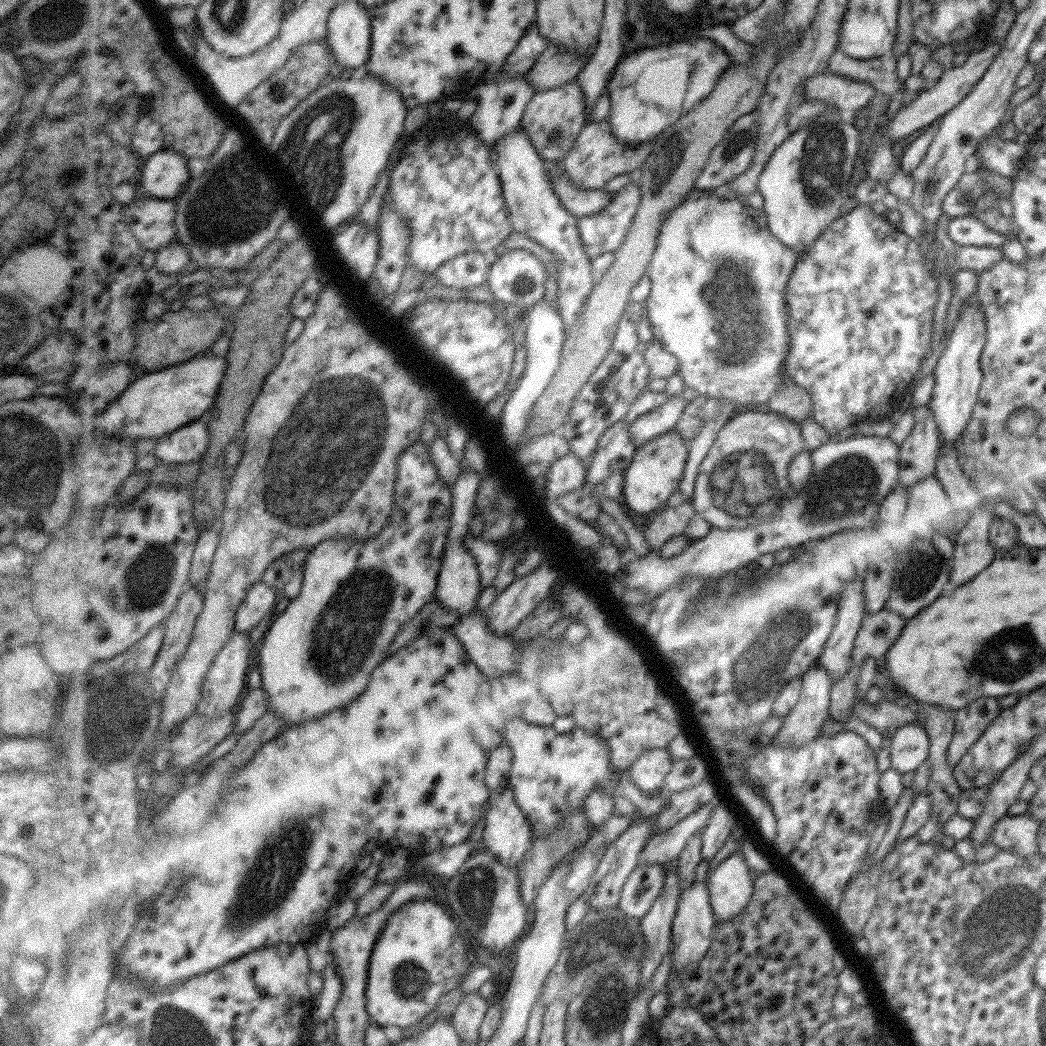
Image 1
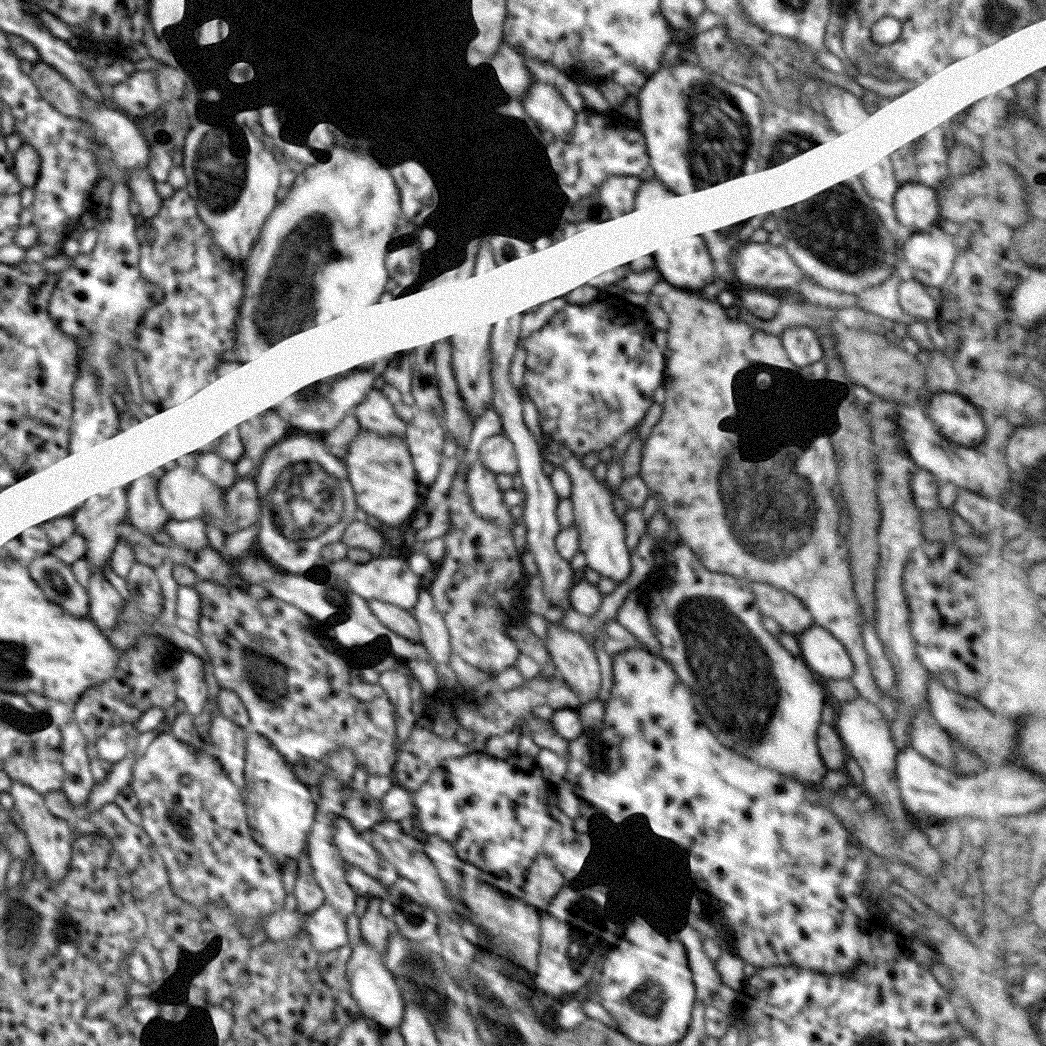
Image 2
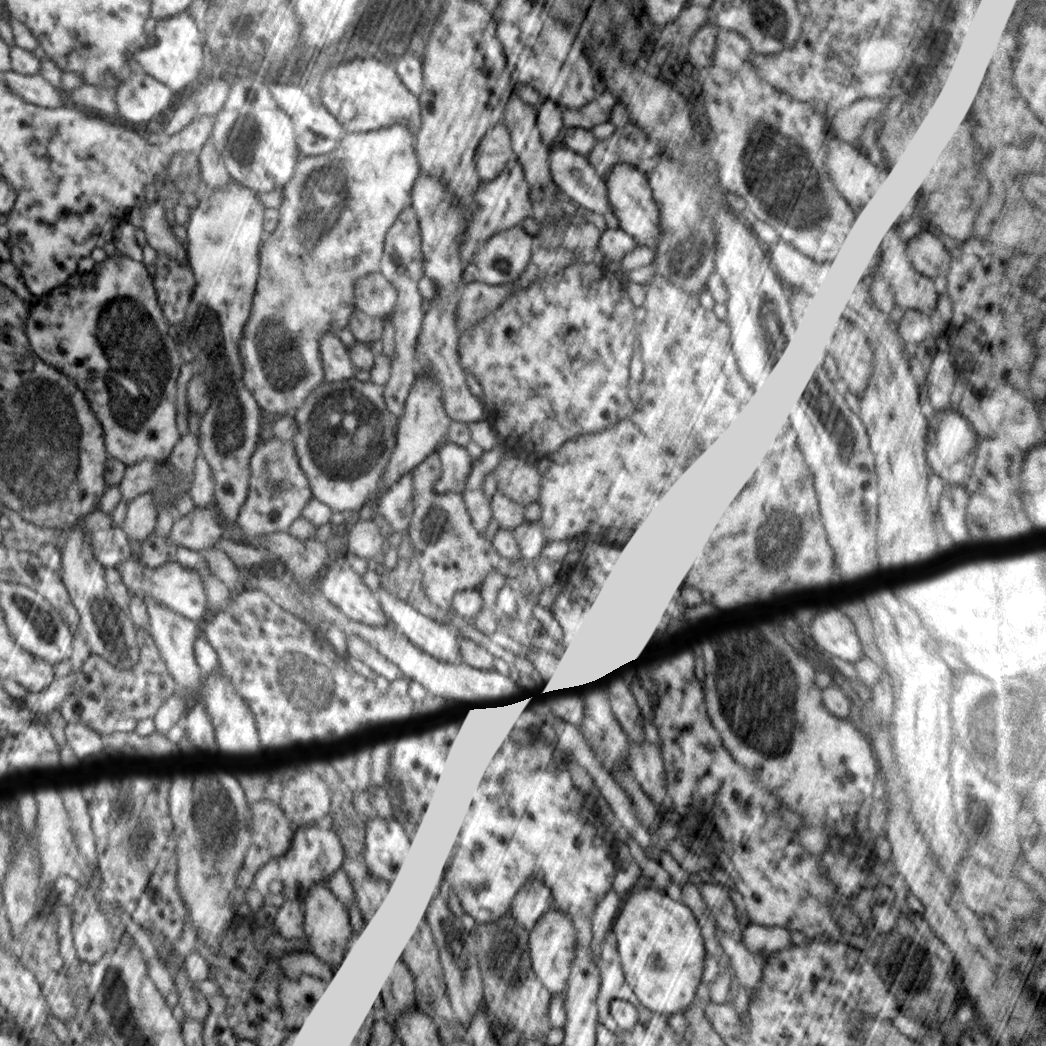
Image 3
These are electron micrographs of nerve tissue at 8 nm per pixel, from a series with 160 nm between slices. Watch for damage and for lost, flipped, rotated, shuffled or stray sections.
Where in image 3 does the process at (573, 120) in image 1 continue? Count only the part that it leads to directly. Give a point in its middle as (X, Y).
(495, 150)

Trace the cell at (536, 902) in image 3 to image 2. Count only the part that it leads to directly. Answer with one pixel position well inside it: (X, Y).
(544, 881)

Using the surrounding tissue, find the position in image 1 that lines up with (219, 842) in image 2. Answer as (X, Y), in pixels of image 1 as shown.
(800, 849)

